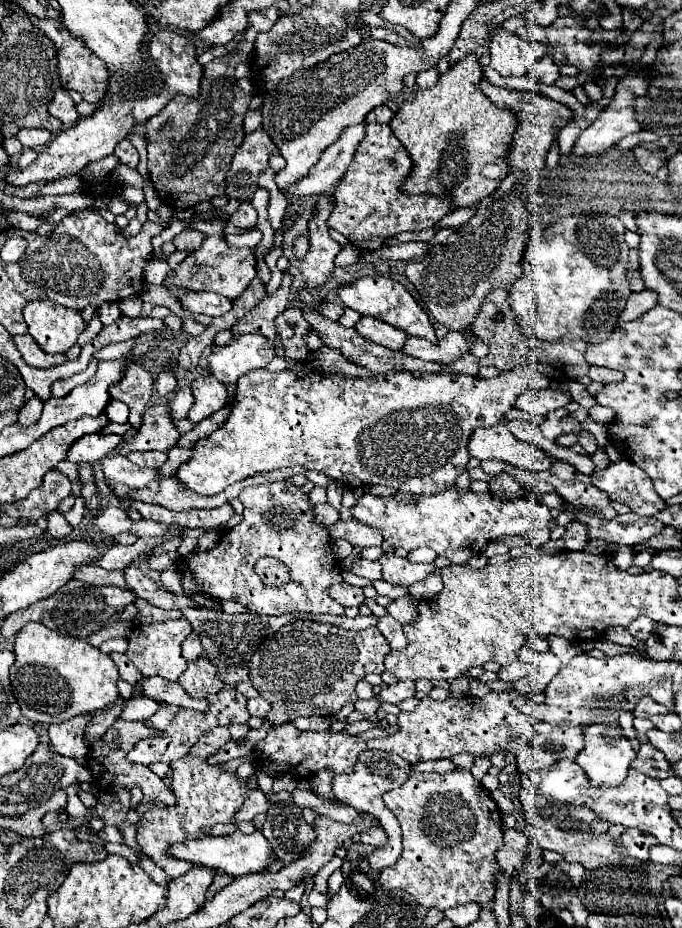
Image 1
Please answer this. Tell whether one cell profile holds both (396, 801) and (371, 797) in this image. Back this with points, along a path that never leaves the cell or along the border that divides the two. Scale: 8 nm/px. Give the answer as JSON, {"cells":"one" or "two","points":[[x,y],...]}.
{"cells":"two","points":[[400,856],[403,852],[403,832],[397,817],[385,805],[382,796],[391,789],[401,787],[412,772]]}

